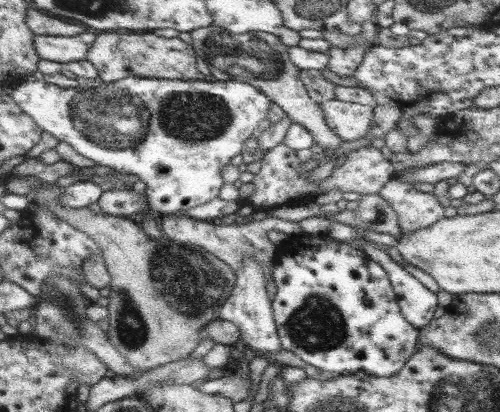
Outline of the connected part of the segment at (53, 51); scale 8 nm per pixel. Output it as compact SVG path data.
M88 29L71 37L35 35L33 49L39 59L57 61L64 65L85 60L87 50L91 48L95 36L96 33L91 33Z

